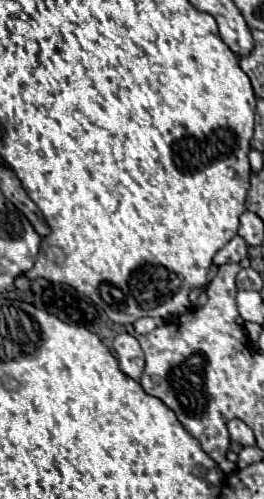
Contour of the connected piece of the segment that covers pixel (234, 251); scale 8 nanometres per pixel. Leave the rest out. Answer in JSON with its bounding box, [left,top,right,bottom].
[214,237,248,265]

